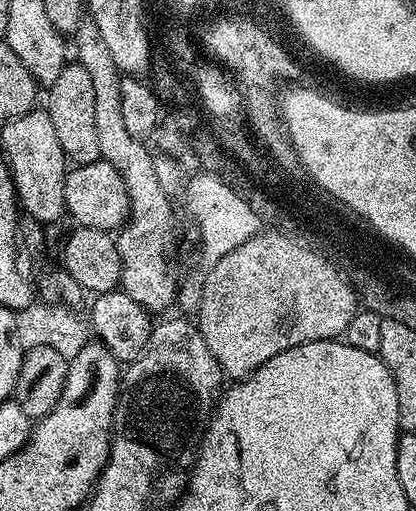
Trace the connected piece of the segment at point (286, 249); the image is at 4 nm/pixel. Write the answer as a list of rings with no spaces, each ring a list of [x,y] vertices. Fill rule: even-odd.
[[[262,230],[223,256],[210,272],[204,273],[201,308],[195,322],[201,328],[203,341],[211,349],[211,357],[230,380],[244,381],[259,365],[271,361],[279,353],[320,339],[336,340],[344,336],[351,317],[359,309],[359,295],[346,287],[346,282],[326,266],[325,262],[301,247],[293,246],[280,230]]]

